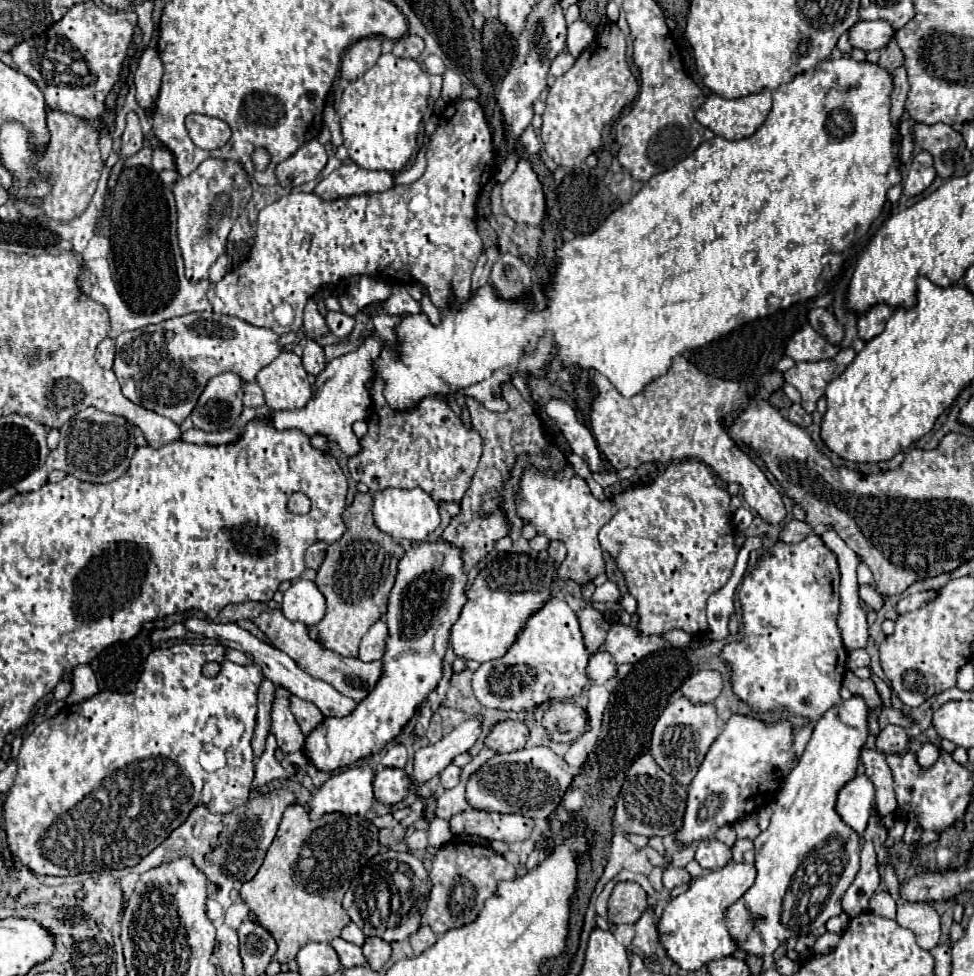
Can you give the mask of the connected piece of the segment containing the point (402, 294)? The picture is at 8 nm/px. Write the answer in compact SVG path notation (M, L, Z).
M395 286L393 288L393 294L387 302L383 302L383 312L387 314L419 314L421 312L421 304L415 302L407 292L405 292L405 286Z

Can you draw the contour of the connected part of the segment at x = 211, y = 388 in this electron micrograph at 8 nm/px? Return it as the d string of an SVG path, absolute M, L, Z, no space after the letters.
M233 372L219 374L209 380L197 406L191 412L195 428L217 432L231 428L243 412L243 380Z

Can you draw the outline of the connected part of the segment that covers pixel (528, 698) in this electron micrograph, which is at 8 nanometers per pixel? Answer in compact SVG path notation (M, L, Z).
M549 600L537 614L533 614L515 644L507 650L503 658L483 662L477 672L473 672L473 692L483 708L495 710L511 710L511 712L535 712L541 704L551 700L571 700L581 696L581 692L589 686L589 676L585 674L589 664L589 652L583 644L583 634L577 622L577 614L561 600Z

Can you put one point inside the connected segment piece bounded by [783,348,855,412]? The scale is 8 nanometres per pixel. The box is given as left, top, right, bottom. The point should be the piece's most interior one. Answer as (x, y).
(810, 379)

